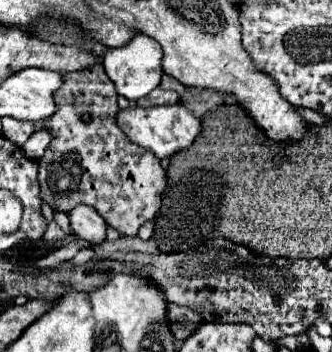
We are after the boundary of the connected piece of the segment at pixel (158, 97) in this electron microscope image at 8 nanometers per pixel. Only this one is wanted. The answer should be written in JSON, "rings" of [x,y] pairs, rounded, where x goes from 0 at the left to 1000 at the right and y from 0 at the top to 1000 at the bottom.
{"rings":[[[467,250],[455,267],[443,267],[437,278],[413,284],[419,301],[443,307],[443,301],[485,301],[485,295],[515,295],[515,267],[485,256],[485,250]]]}

